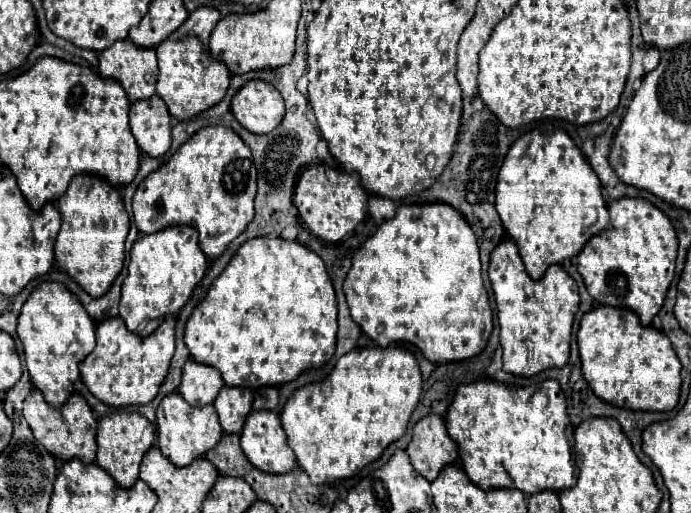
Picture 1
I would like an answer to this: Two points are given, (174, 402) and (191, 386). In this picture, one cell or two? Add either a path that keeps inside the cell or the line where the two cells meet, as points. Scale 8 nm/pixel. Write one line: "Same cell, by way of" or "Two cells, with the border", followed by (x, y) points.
Two cells, with the border (178, 390), (180, 392), (180, 395), (182, 395), (182, 397), (184, 397), (184, 399), (193, 408), (200, 408), (205, 407), (206, 405), (213, 404)

